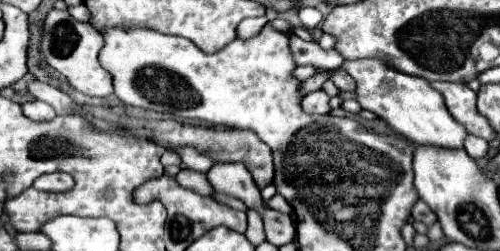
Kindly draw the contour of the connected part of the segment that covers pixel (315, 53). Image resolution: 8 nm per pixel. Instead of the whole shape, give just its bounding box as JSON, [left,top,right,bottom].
[290,37,342,69]

